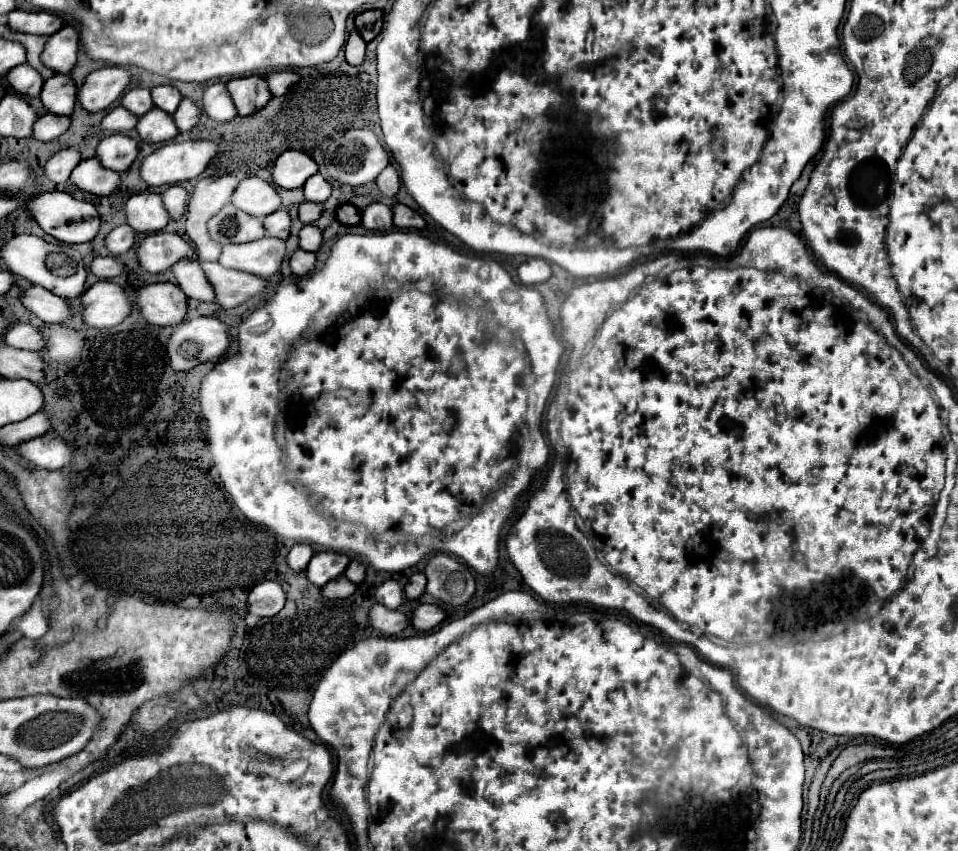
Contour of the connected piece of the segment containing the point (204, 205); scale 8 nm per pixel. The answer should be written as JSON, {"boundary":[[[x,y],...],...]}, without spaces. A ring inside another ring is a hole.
{"boundary":[[[221,175],[221,177],[205,177],[201,179],[187,203],[187,235],[195,241],[197,253],[201,261],[217,261],[221,253],[221,245],[211,241],[207,233],[207,221],[221,211],[223,205],[231,201],[231,195],[237,187],[237,177]]]}

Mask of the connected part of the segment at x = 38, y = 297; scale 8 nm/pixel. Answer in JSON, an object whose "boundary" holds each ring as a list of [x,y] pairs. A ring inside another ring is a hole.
{"boundary":[[[31,285],[29,289],[25,289],[19,295],[19,301],[27,311],[31,311],[33,315],[37,315],[47,323],[63,323],[65,317],[69,315],[69,307],[65,299],[53,295],[51,291],[39,285]]]}

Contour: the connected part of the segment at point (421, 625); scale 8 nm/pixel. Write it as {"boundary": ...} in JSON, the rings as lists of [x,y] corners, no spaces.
{"boundary":[[[419,605],[413,611],[413,627],[419,631],[431,631],[433,627],[437,627],[441,621],[445,619],[445,613],[439,605]]]}

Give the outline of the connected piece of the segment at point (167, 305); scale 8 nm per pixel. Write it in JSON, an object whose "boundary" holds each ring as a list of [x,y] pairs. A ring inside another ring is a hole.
{"boundary":[[[151,283],[137,291],[141,317],[151,325],[177,325],[187,313],[187,297],[173,283]]]}

